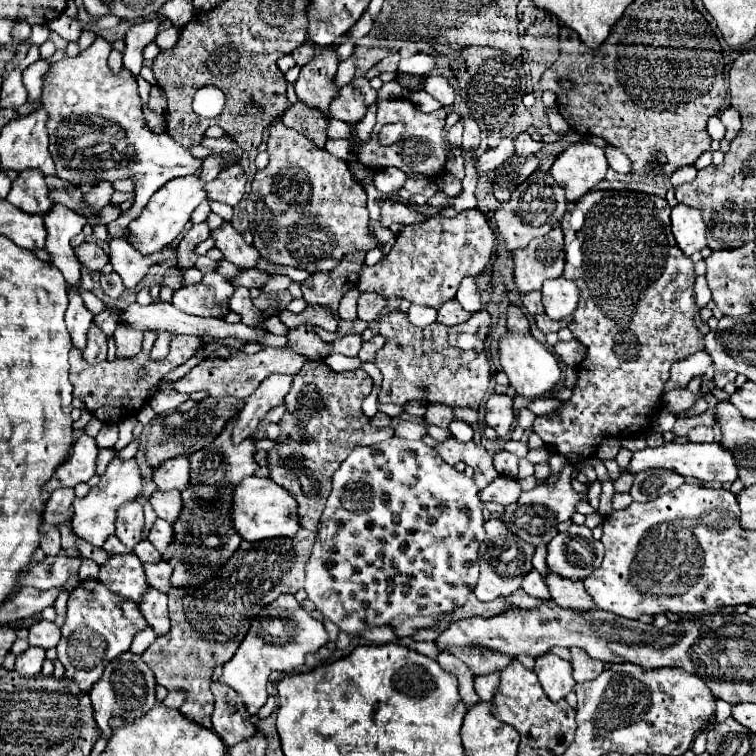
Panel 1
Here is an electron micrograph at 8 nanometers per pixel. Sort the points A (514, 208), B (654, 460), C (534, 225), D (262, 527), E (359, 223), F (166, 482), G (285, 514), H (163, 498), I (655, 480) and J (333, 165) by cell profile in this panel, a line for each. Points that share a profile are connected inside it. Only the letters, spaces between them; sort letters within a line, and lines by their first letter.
A C
B
D G
E J
F
H
I

